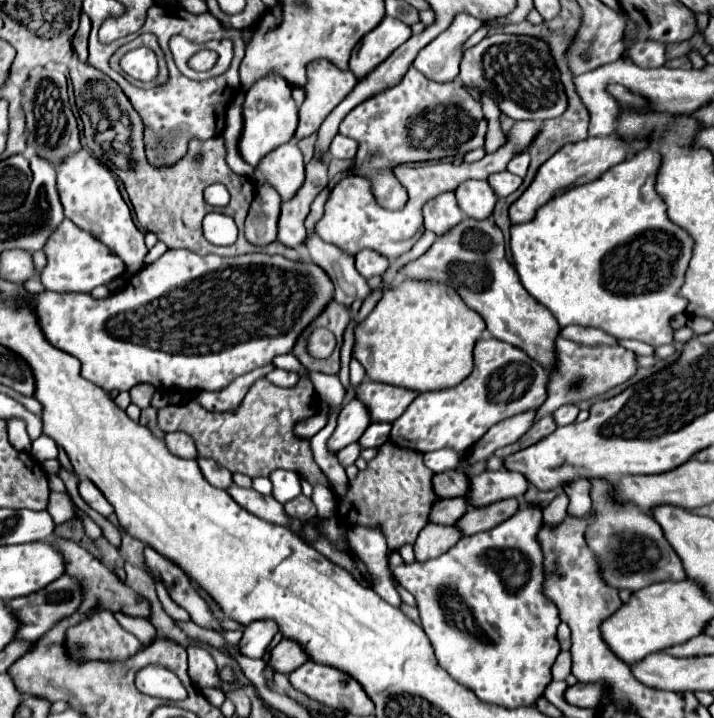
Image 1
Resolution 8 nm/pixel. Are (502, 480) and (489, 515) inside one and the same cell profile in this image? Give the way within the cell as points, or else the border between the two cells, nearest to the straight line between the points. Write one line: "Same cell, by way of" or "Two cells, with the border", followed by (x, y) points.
Two cells, with the border (469, 506), (484, 507), (488, 506), (488, 504), (491, 504), (492, 502), (497, 502), (498, 500), (505, 500), (508, 498), (519, 499)

